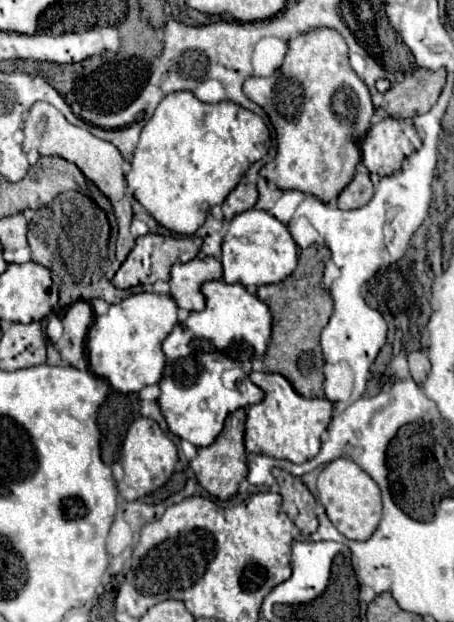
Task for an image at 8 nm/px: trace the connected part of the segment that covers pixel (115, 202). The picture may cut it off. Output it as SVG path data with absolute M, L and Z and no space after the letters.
M35 102L35 104L31 106L29 116L27 116L27 120L25 120L25 126L23 126L23 134L25 134L23 150L33 150L33 148L35 148L35 150L41 152L41 156L61 156L61 158L65 158L65 160L69 160L69 162L73 162L73 164L77 164L77 168L85 174L85 178L91 180L91 182L111 200L111 206L113 206L113 212L115 212L117 224L119 224L119 236L117 236L116 242L116 259L119 260L119 262L123 262L123 260L127 258L127 254L131 252L131 248L133 248L133 244L135 244L135 238L133 238L131 232L129 232L129 222L131 222L132 213L128 208L129 212L127 214L127 212L125 212L127 209L123 208L123 196L125 196L123 162L125 162L125 160L123 160L121 152L119 152L111 142L105 142L105 140L93 136L93 134L87 132L85 128L79 128L79 126L69 124L69 122L65 120L65 116L63 116L55 106L47 104L47 102Z

